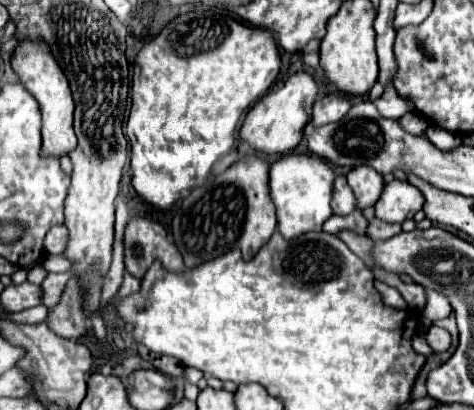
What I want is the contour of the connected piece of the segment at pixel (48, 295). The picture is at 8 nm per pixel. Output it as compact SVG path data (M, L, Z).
M49 273L40 286L42 288L42 304L48 306L48 308L54 306L68 280L70 280L70 273Z

